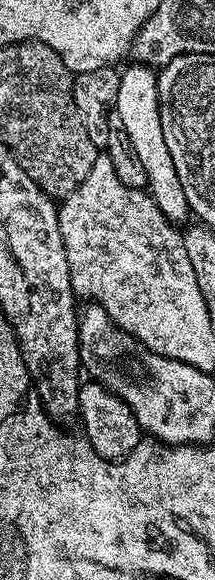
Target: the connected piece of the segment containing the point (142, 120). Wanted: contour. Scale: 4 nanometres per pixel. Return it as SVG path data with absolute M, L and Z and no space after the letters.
M136 62L130 63L131 66L123 68L120 76L119 90L114 96L113 110L119 114L122 119L123 128L127 131L128 137L131 140L131 146L135 149L135 154L139 157L139 162L143 165L143 170L146 171L147 184L146 189L152 197L160 212L164 214L168 220L176 224L182 222L189 216L189 203L187 196L183 191L183 186L180 185L179 174L176 173L175 162L172 161L171 150L167 147L167 140L163 135L161 107L158 100L158 75L150 65L139 64Z

